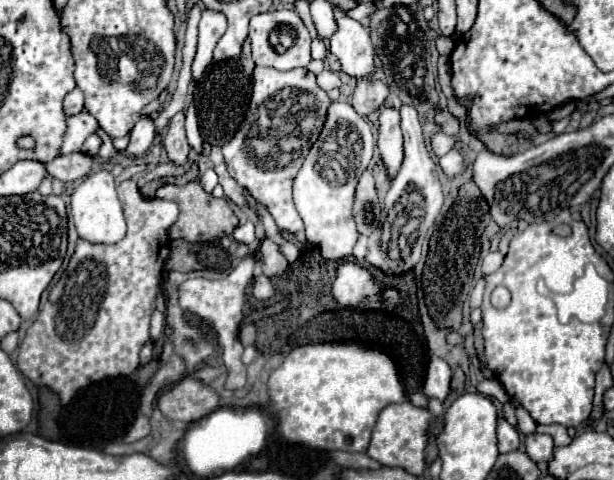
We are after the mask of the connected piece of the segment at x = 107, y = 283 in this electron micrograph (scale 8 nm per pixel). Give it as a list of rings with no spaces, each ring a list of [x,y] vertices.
[[[125,180],[117,188],[127,220],[127,234],[117,244],[91,244],[83,238],[77,240],[77,248],[63,276],[49,292],[45,312],[29,326],[17,356],[17,368],[35,386],[49,386],[55,390],[63,404],[69,404],[77,390],[115,376],[129,376],[139,366],[139,350],[149,344],[149,318],[155,306],[155,298],[161,294],[161,270],[169,256],[167,230],[177,220],[177,204],[169,200],[143,198],[133,180]]]

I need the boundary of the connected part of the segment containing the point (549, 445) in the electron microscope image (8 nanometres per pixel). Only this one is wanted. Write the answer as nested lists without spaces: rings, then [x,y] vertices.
[[[527,434],[525,450],[533,462],[547,462],[553,454],[553,438],[549,434]]]

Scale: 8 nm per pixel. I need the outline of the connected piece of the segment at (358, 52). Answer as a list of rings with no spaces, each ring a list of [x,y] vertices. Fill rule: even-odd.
[[[333,6],[337,30],[331,36],[331,48],[329,52],[335,54],[343,66],[343,72],[347,72],[353,78],[369,76],[375,66],[375,50],[369,38],[369,32],[365,26],[353,18],[347,16],[345,10],[339,6]]]

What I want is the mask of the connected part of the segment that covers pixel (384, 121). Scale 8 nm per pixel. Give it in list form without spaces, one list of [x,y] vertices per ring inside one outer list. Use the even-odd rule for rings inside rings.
[[[385,106],[379,116],[379,140],[377,148],[381,154],[381,160],[385,164],[387,176],[395,178],[403,164],[403,134],[399,126],[401,118],[395,108]]]

